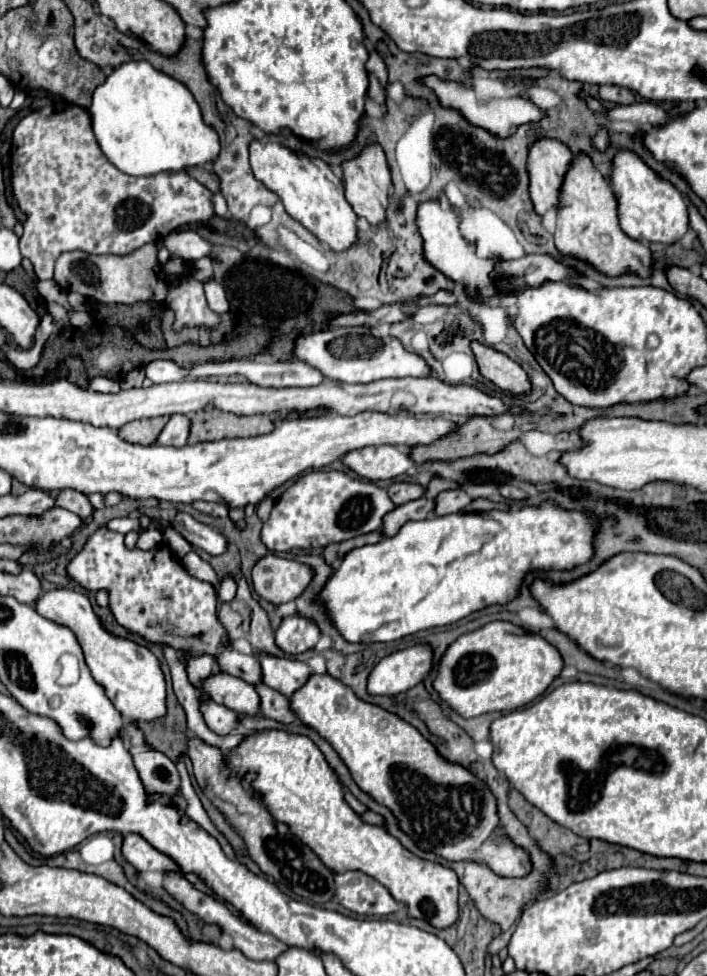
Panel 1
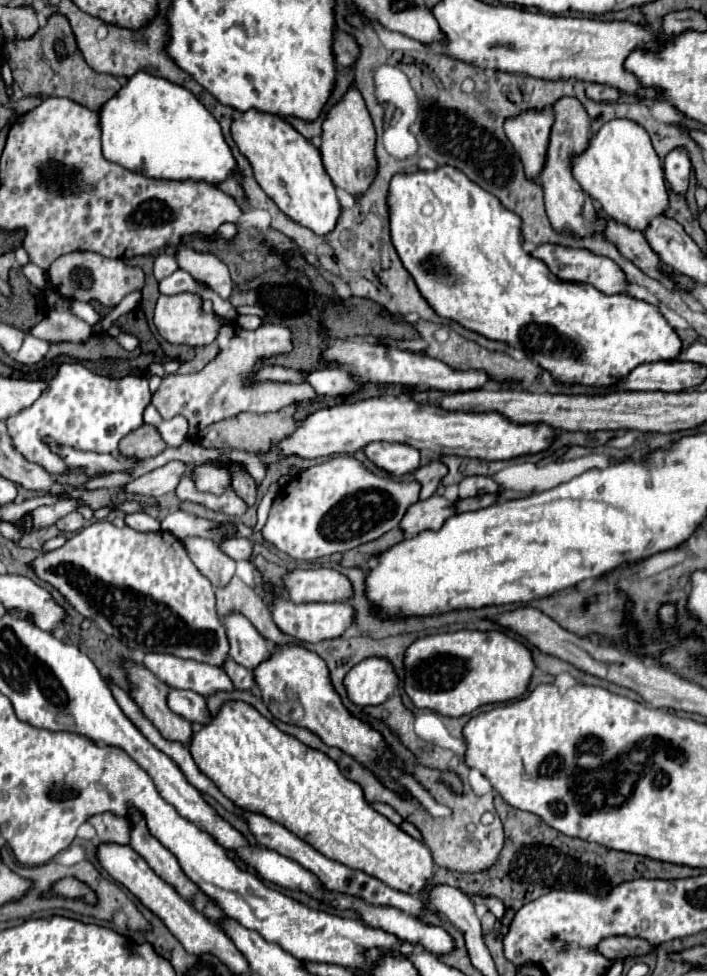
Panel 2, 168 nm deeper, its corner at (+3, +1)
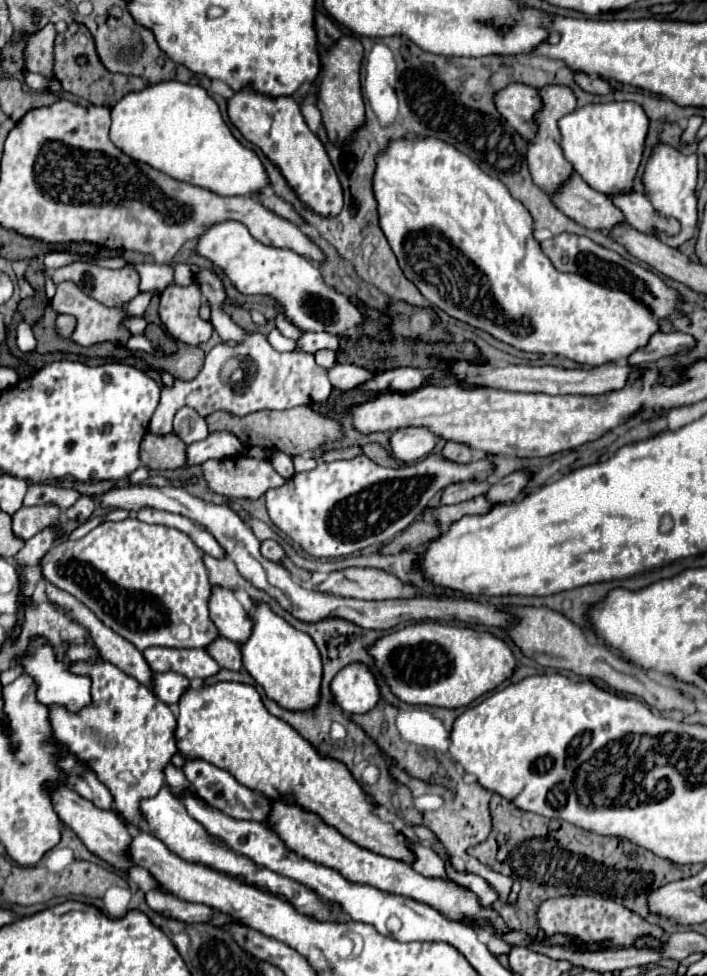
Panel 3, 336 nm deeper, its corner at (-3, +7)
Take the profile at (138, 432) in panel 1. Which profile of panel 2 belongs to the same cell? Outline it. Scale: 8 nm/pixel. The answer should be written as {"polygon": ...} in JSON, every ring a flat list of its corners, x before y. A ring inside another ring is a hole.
{"polygon":[[141,426,137,430,133,430,131,434,127,434,123,438,123,442,119,442,119,452,125,458,153,458,157,454,161,454,167,448,167,444,163,442,163,438,159,436,155,426]]}

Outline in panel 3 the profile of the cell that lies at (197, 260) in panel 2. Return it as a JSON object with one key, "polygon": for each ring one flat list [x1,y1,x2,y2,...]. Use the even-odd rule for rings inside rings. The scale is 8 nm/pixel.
{"polygon":[[201,268,195,278,199,280,199,288,211,306,211,322,215,330,219,330,221,338,225,338,225,342,217,344,207,354,201,372,193,380,183,382,175,378,173,386,165,386,161,390,161,402,149,424,151,432,169,434,171,420,175,412,183,406,195,408,201,416,209,416,217,410,229,412,233,416,245,416,257,410,287,410,301,404,327,402,333,386,325,374,325,368,317,366,313,354,297,350,277,352,269,344,267,336,259,330,249,332,237,326,233,318,225,312,227,290,213,268]]}

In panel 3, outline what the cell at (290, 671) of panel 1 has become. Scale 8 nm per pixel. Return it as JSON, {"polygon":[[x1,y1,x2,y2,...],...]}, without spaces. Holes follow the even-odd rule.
{"polygon":[[213,586,213,600,209,600,209,616,217,624,223,638,245,644,253,632,249,610,227,588]]}

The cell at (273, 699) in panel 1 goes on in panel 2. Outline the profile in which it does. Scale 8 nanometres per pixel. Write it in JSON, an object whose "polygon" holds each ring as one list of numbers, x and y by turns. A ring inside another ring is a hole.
{"polygon":[[227,658,225,664,223,664,223,670,227,672,227,676,231,678,231,682,233,682,233,686,237,690,251,690,251,688,255,688,253,672,247,670,245,666,239,666,235,660]]}

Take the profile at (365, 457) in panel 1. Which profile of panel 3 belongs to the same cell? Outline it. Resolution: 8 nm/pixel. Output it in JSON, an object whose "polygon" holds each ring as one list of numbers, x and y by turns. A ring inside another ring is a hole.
{"polygon":[[401,428,391,434,389,448,397,460,413,464,423,460,435,448,435,442,437,436,427,428]]}

